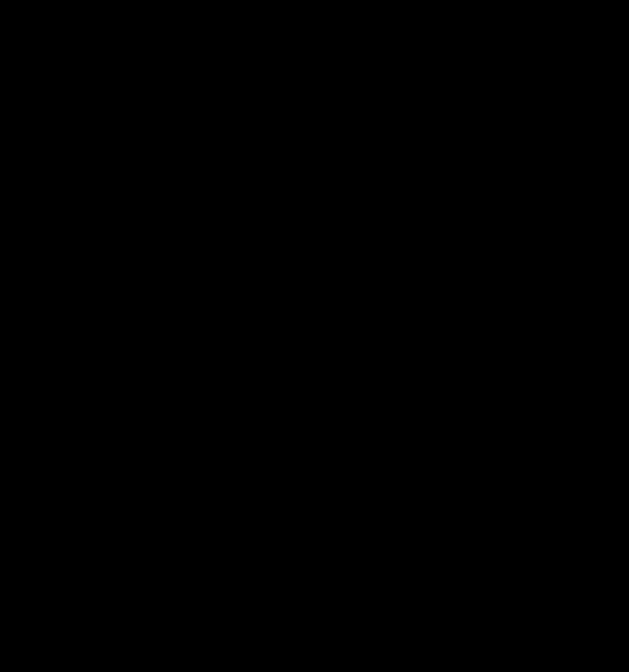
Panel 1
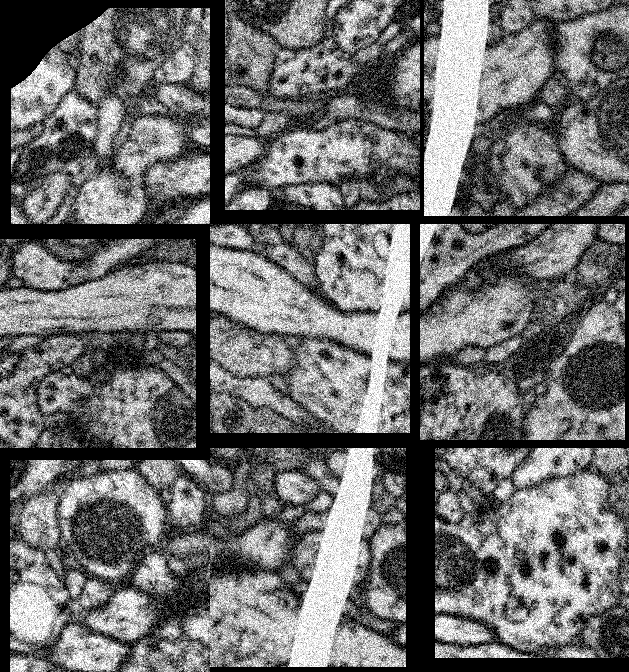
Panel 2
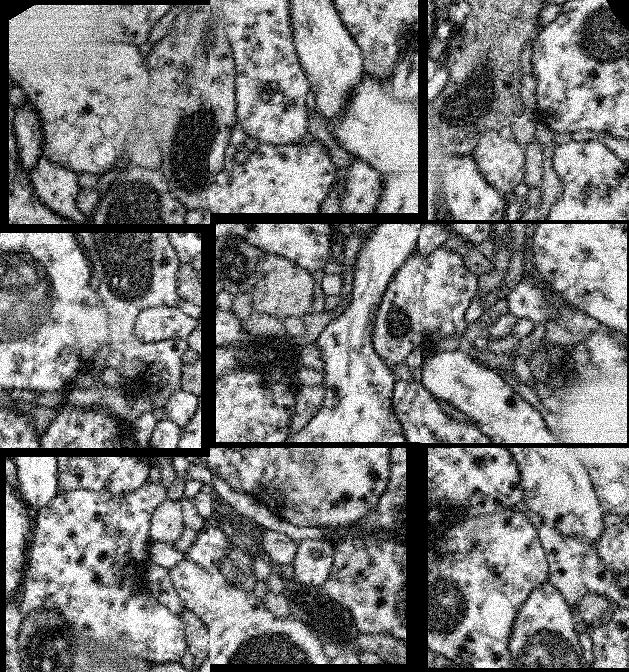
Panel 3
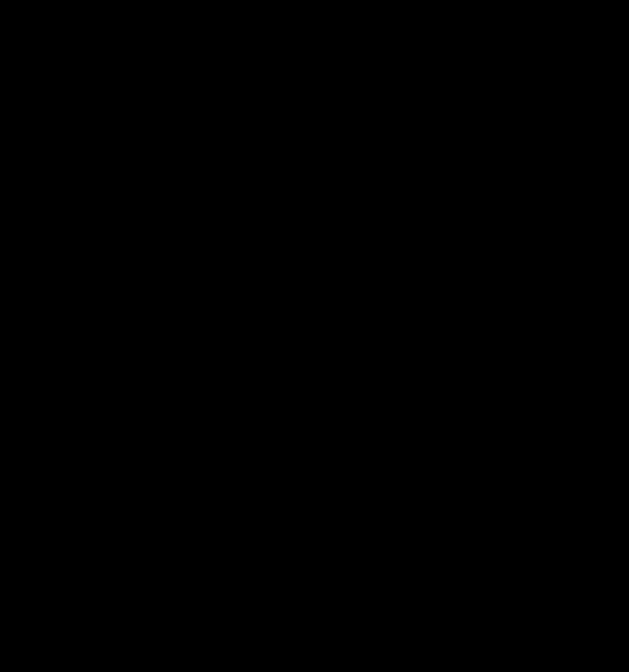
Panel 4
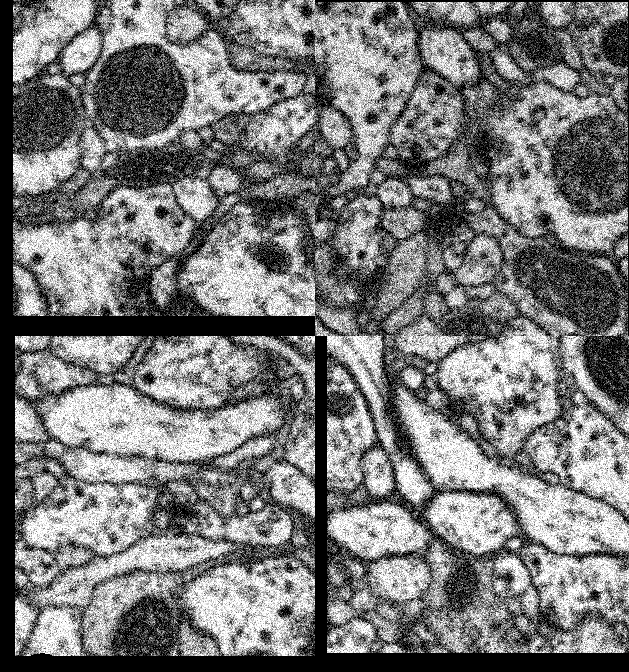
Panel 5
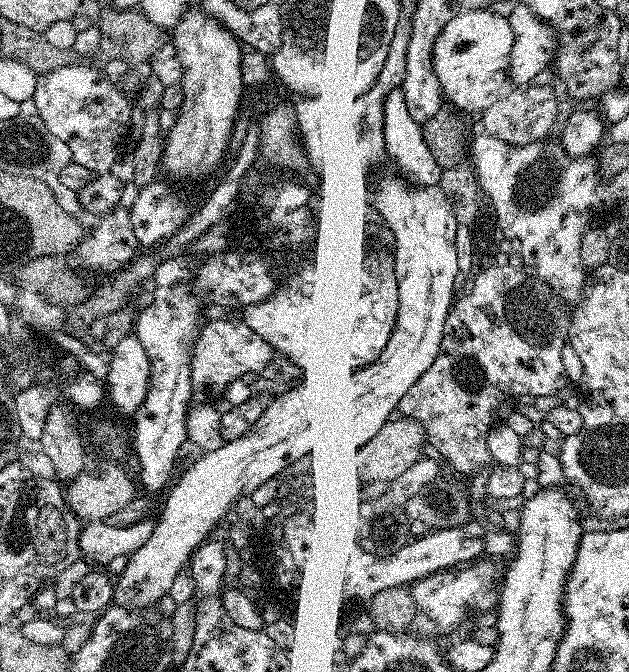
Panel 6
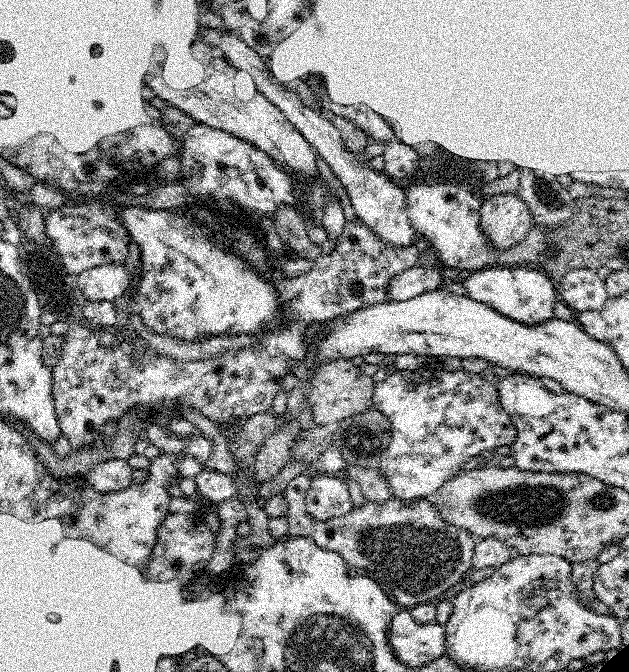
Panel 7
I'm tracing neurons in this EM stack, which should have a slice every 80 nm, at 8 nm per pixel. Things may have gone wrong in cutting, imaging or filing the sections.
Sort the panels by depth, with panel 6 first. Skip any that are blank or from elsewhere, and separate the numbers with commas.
6, 2, 7, 5, 3

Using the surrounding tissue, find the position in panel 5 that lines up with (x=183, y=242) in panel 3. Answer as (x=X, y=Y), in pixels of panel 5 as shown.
(x=528, y=332)

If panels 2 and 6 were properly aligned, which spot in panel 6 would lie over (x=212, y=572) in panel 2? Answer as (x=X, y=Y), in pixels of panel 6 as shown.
(x=548, y=588)

